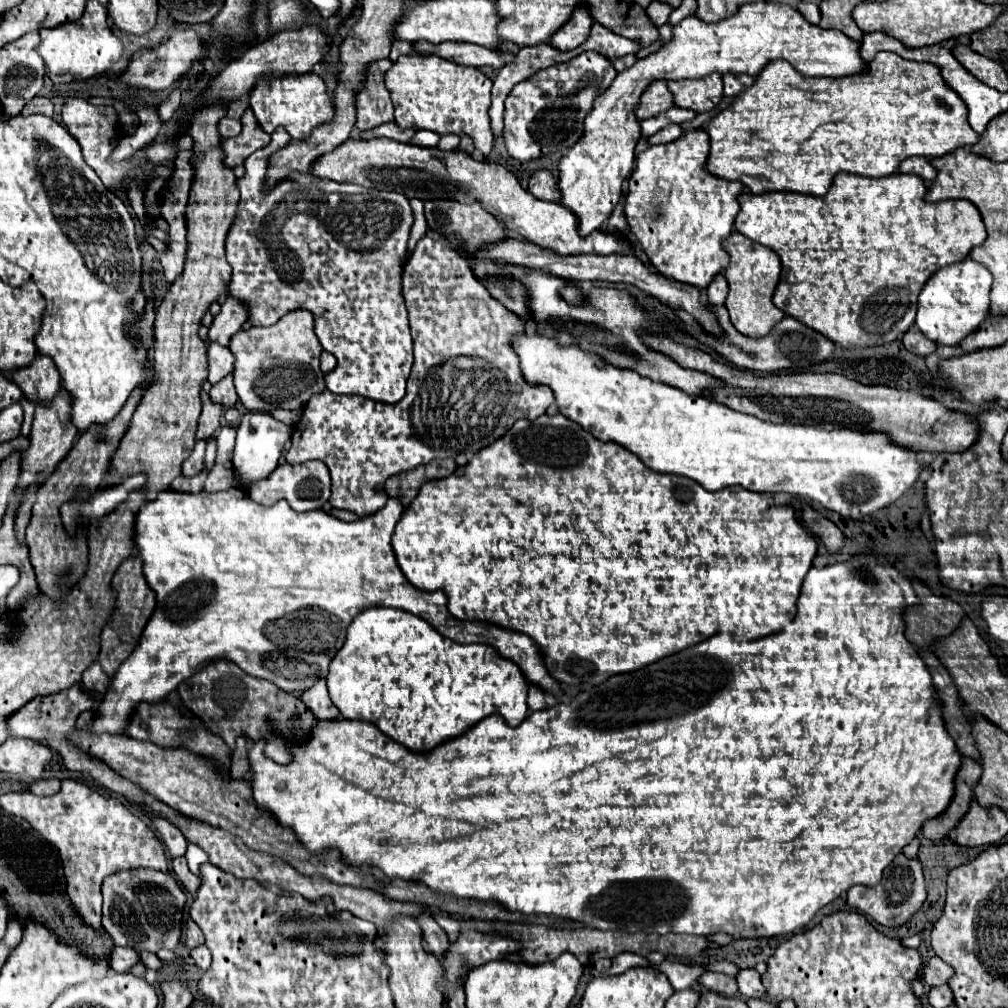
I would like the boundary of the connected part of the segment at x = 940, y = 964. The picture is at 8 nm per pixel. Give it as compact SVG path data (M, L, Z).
M933 956L921 972L921 978L929 984L929 986L943 986L947 984L947 978L951 976L951 966L947 966L941 958Z

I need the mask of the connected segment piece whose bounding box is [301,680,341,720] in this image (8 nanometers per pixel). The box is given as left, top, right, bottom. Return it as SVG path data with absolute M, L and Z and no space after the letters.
M319 680L315 682L315 686L307 688L307 692L303 690L301 694L301 700L307 704L307 708L321 720L325 718L339 718L339 710L335 708L335 704L331 702L329 698L329 692L327 692L327 684L325 680Z

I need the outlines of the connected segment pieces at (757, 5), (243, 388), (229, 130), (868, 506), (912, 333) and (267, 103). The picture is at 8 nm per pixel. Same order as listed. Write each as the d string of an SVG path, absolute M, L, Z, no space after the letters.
M749 2L739 6L739 10L719 22L705 22L697 16L683 18L677 26L673 26L673 38L665 46L661 46L657 52L637 60L631 68L617 74L613 84L595 98L595 106L591 114L585 118L585 132L583 138L561 158L559 162L559 190L563 194L561 204L573 210L579 218L579 232L583 236L591 234L591 230L601 228L607 224L613 208L617 206L621 194L623 194L623 182L631 176L635 166L635 146L641 138L641 126L635 116L635 106L639 104L639 98L643 90L655 82L655 80L683 80L683 78L705 78L713 72L717 74L749 74L759 76L759 72L773 60L787 60L799 74L803 76L849 76L865 70L865 62L859 56L859 42L851 40L839 30L823 30L819 26L809 24L799 10L787 6L787 4L775 4L775 2Z
M293 310L267 328L249 326L233 334L229 350L235 356L233 378L239 400L249 412L273 412L277 408L295 410L325 390L323 372L319 368L321 344L313 330L309 310Z
M225 116L221 122L219 122L219 134L223 136L223 138L231 138L231 136L237 136L239 132L241 132L241 122L239 122L239 118L229 118L229 116Z
M521 336L515 338L523 376L527 382L551 386L559 412L581 424L587 432L603 442L617 442L637 454L645 466L663 474L679 474L693 478L707 490L727 486L743 486L763 494L789 492L819 502L823 508L839 512L845 518L863 518L891 502L913 486L923 466L903 448L895 446L885 434L863 434L853 430L819 430L803 424L773 424L755 416L741 414L705 396L689 396L679 388L651 382L633 370L621 370L601 362L597 356L583 352L579 346L561 346L555 338Z
M911 326L909 330L907 330L907 334L903 336L903 346L905 346L905 350L909 350L911 354L917 354L917 356L929 356L929 354L933 354L935 352L935 342L933 340L929 340L929 338L925 338L923 336L923 332L917 328L917 326Z
M291 74L283 78L265 78L265 82L259 82L249 100L251 110L255 112L257 122L261 128L271 134L277 126L283 126L293 140L303 140L309 138L311 132L317 126L323 126L333 120L335 108L331 104L331 98L327 94L325 82L317 74Z

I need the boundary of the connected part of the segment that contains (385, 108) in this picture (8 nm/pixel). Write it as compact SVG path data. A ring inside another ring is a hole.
M389 58L371 62L365 72L365 82L361 82L361 88L355 92L355 108L357 108L355 126L361 132L367 132L393 120L391 96L383 84L383 74L389 66L393 66Z

